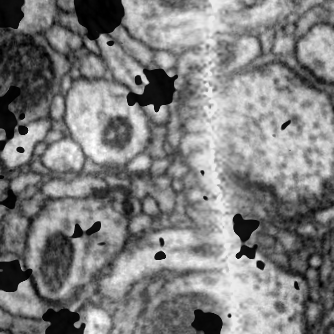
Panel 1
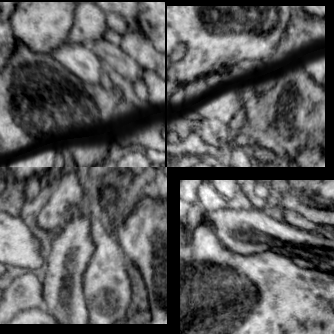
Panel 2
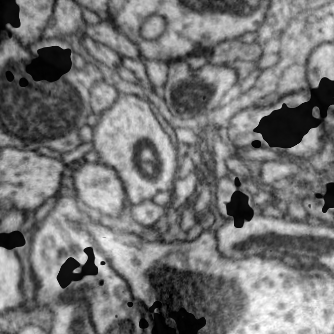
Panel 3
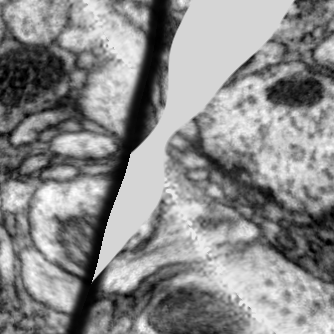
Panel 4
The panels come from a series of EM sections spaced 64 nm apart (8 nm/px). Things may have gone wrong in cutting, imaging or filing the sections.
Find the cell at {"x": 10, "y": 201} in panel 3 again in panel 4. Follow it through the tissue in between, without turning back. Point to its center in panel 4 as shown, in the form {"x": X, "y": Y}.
{"x": 24, "y": 135}

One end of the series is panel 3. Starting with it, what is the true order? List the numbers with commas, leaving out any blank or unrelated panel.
3, 2, 1, 4

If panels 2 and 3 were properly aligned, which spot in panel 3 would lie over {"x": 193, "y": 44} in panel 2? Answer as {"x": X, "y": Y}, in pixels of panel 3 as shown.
{"x": 166, "y": 21}

